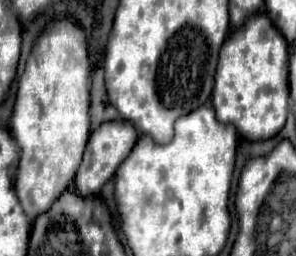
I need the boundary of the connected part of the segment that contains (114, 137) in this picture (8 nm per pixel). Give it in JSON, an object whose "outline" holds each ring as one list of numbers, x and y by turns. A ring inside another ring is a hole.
{"outline":[[127,121,101,123,89,137,83,163,79,165,79,171,75,177,75,189,81,195,97,195,101,191,101,187,115,175,115,171,123,163,123,159,131,153,131,147,135,145,135,141,137,141,137,131,135,131,135,127,131,127,131,123,127,123]]}

